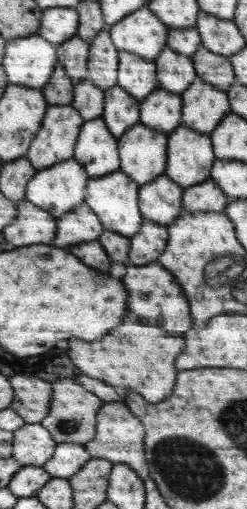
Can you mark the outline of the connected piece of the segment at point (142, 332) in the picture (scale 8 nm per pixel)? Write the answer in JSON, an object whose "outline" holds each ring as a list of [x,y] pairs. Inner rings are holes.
{"outline":[[[126,318],[114,334],[100,338],[98,342],[84,342],[80,338],[68,340],[68,352],[74,366],[78,366],[86,376],[102,380],[110,386],[124,386],[142,394],[148,402],[160,402],[168,398],[176,384],[174,360],[184,350],[184,340],[180,336],[168,336],[160,326],[142,324]]]}

